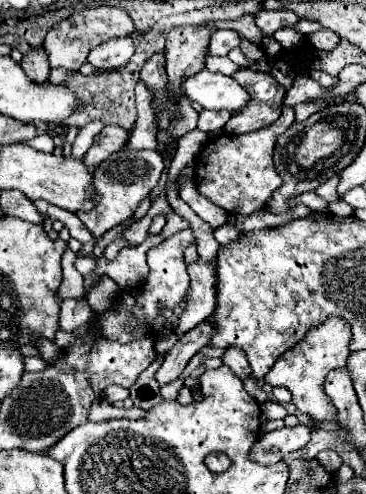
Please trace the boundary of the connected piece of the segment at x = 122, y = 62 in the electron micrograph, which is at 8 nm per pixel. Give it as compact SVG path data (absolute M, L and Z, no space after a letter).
M116 38L116 40L108 40L100 46L96 46L96 50L90 52L88 62L94 64L96 68L120 68L126 66L130 62L134 54L134 42L132 38Z

